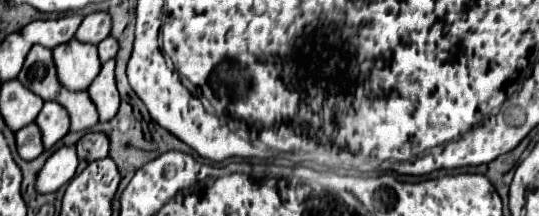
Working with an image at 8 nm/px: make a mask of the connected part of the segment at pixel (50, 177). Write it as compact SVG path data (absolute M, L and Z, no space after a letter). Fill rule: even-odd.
M61 147L57 149L43 165L43 169L37 173L35 179L35 191L45 195L45 193L55 193L61 185L73 179L75 169L79 165L75 147Z

